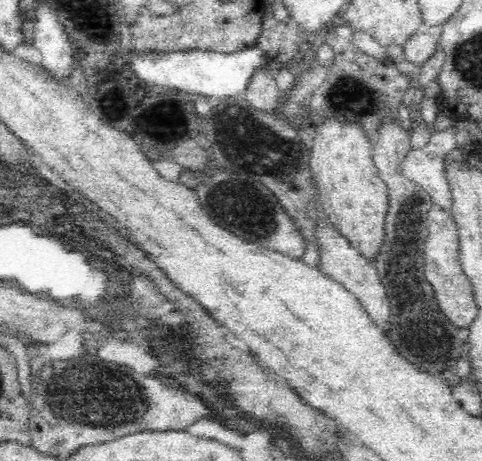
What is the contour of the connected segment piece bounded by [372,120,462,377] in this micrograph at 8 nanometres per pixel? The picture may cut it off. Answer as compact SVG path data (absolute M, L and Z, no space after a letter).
M386 120L372 144L373 161L388 188L389 198L389 209L385 216L385 242L372 264L377 268L381 283L389 295L390 318L394 318L394 330L386 332L386 338L406 360L414 362L414 366L429 375L439 374L442 377L448 374L448 362L456 362L462 355L462 341L458 339L460 329L450 324L439 312L434 292L424 277L423 244L427 240L427 216L433 207L433 200L422 186L410 181L403 173L402 163L412 149L411 135L399 120Z

